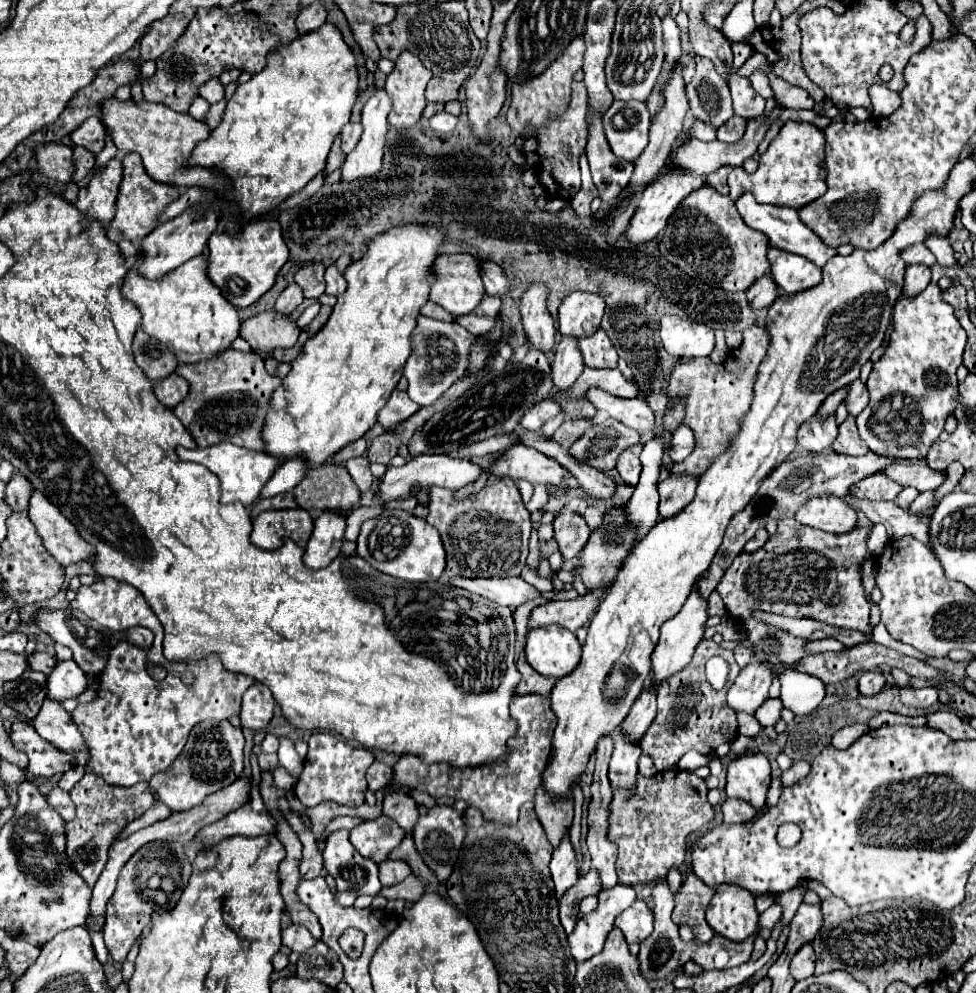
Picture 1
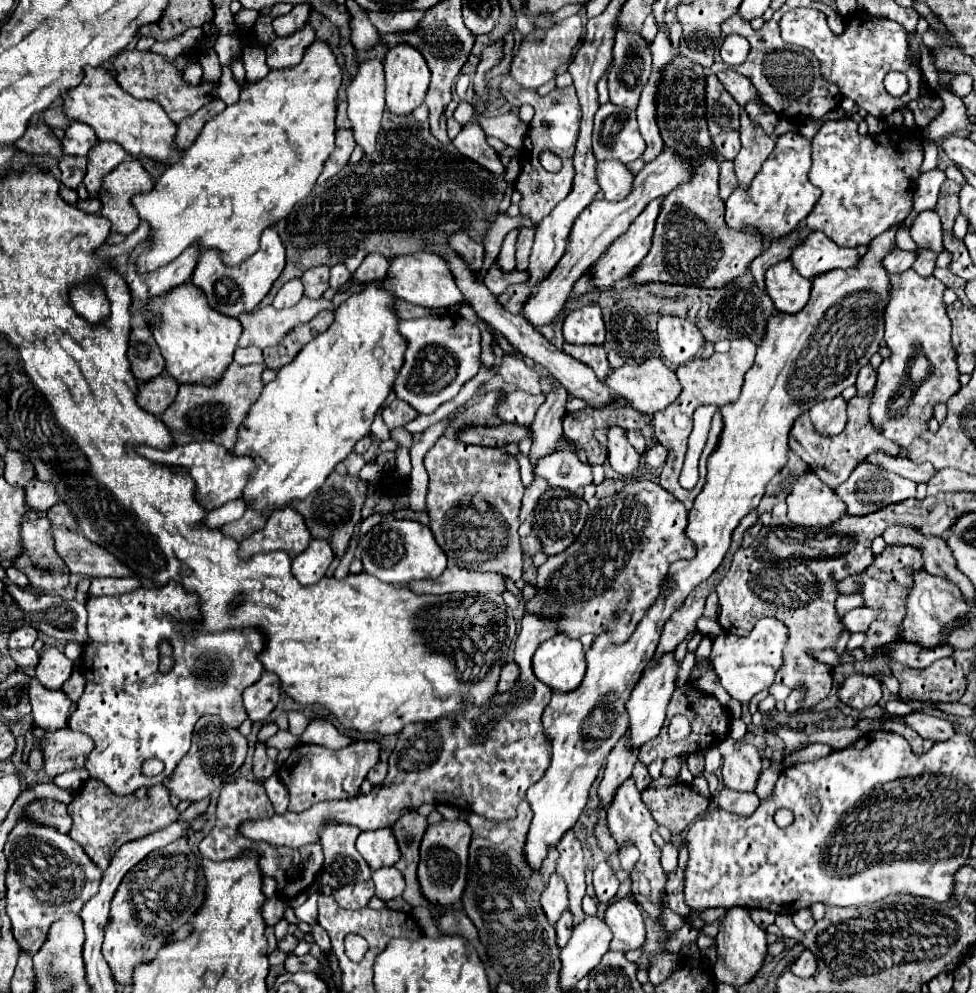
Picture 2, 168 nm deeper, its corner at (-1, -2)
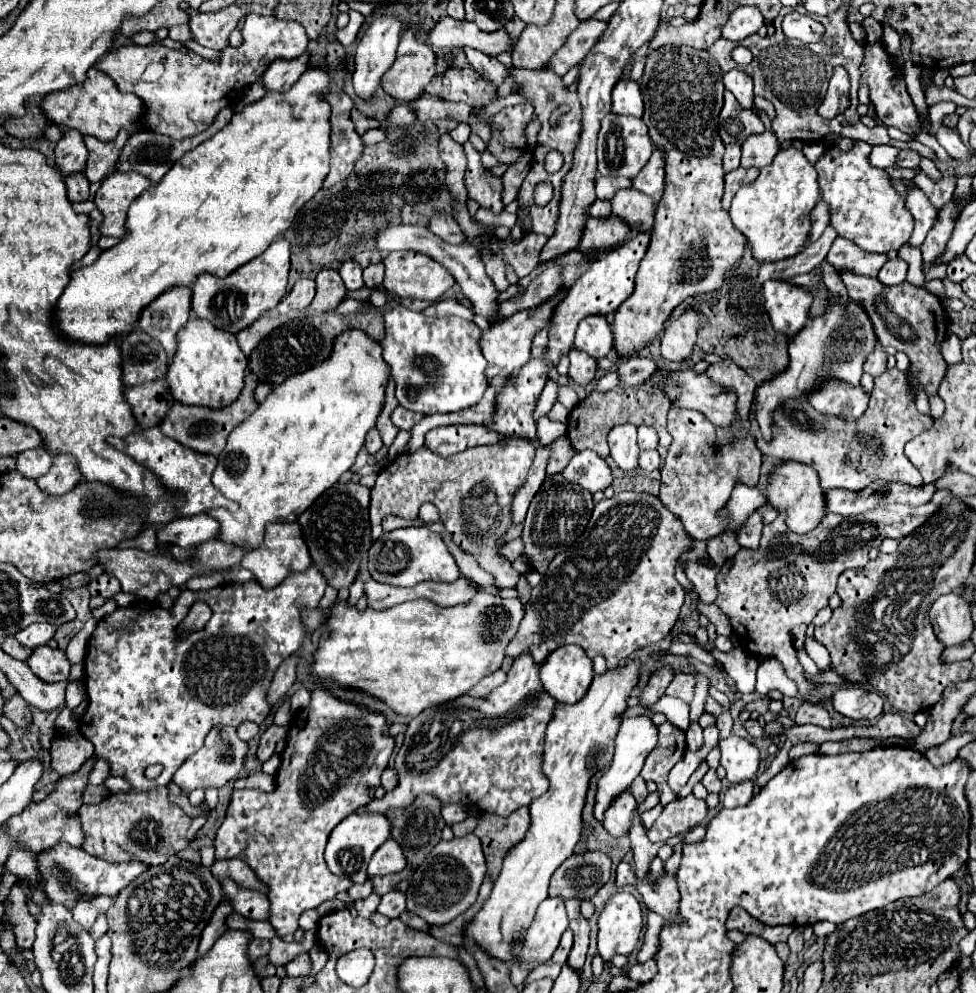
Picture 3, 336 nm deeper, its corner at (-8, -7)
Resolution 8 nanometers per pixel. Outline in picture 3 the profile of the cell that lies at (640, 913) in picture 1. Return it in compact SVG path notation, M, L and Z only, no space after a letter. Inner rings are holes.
M632 893L612 895L598 917L598 953L604 961L612 955L630 955L642 931L642 909Z

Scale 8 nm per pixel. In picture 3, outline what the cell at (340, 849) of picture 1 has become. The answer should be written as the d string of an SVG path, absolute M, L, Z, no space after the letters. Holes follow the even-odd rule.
M362 811L362 813L348 815L330 833L330 839L328 839L328 845L326 845L326 863L328 863L328 869L334 875L350 877L354 883L364 883L368 879L368 875L366 875L368 861L370 861L372 853L388 839L390 831L392 831L392 823L382 813L366 813L366 811Z

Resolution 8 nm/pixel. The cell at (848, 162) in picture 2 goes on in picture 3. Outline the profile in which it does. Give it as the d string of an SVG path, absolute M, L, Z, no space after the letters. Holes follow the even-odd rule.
M864 141L854 143L850 151L840 151L836 147L826 149L816 163L818 183L822 197L830 203L830 223L838 235L856 241L864 251L888 253L908 243L914 221L908 209L904 209L904 199L892 187L886 171L868 163L870 151L872 147Z

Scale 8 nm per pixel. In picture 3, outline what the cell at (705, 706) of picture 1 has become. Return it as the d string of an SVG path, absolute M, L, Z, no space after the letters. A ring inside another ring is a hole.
M662 723L658 727L658 745L646 757L644 769L640 773L644 781L654 781L658 785L660 805L668 805L672 799L676 799L676 795L668 787L668 773L684 755L684 751L686 751L684 731L672 727L670 723Z

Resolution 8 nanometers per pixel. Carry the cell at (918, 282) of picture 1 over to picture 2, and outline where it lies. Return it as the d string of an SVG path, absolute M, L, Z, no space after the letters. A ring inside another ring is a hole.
M919 250L919 258L917 258L917 264L913 264L913 270L917 270L921 276L933 276L933 270L935 270L935 262L937 262L937 254L935 252L929 252L929 250Z

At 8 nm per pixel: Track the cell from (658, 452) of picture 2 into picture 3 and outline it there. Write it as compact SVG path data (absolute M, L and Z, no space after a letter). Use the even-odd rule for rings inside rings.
M640 451L638 457L638 467L642 471L656 471L660 467L660 457L658 451Z

